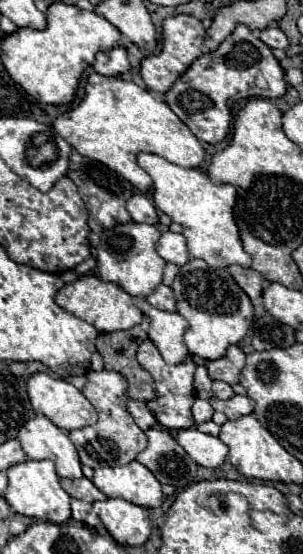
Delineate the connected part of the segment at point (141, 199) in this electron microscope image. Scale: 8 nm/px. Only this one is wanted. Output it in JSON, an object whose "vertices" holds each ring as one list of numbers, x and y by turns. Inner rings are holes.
{"vertices":[[135,193,129,201,127,201,127,211,131,215,133,221,137,223,151,223,151,225,157,225,157,211,151,203,151,199,143,193]]}

